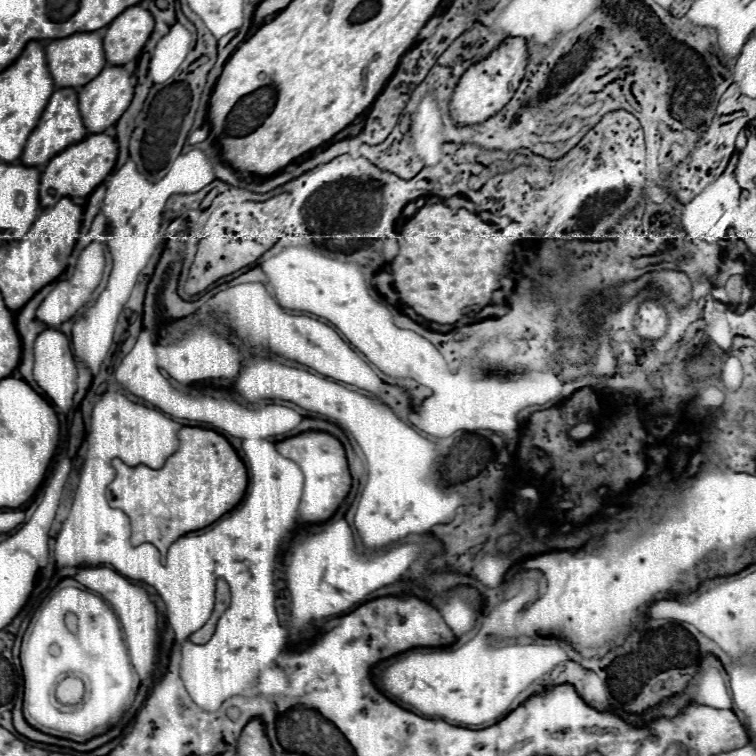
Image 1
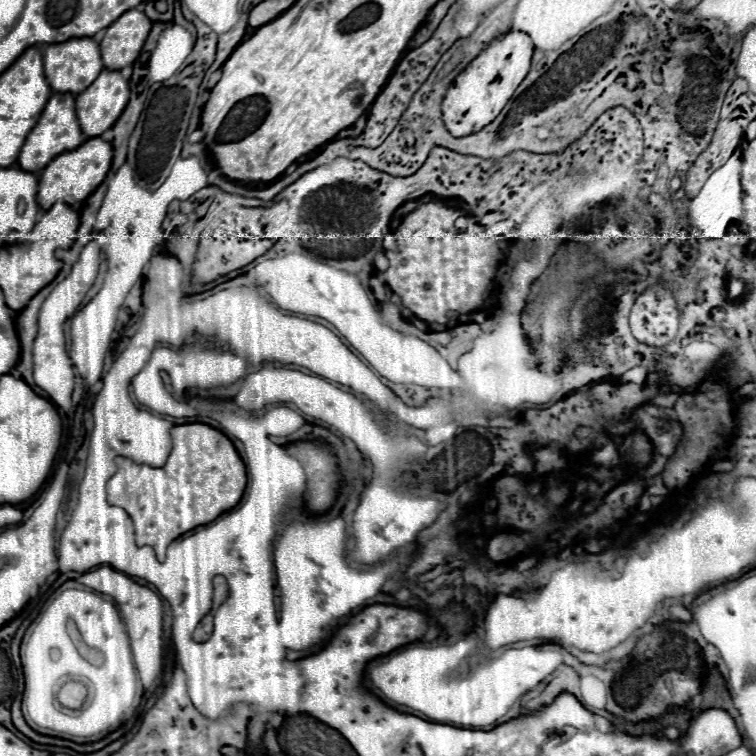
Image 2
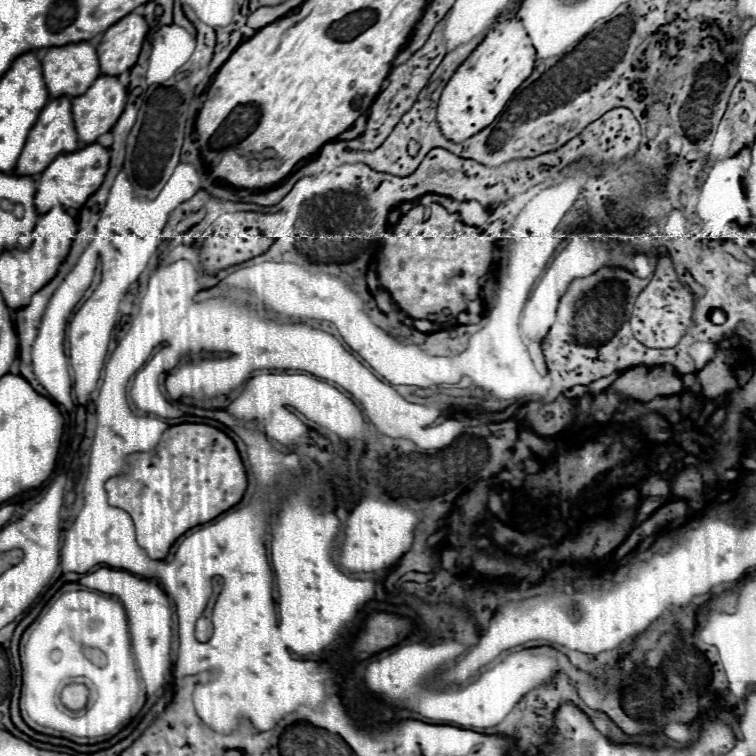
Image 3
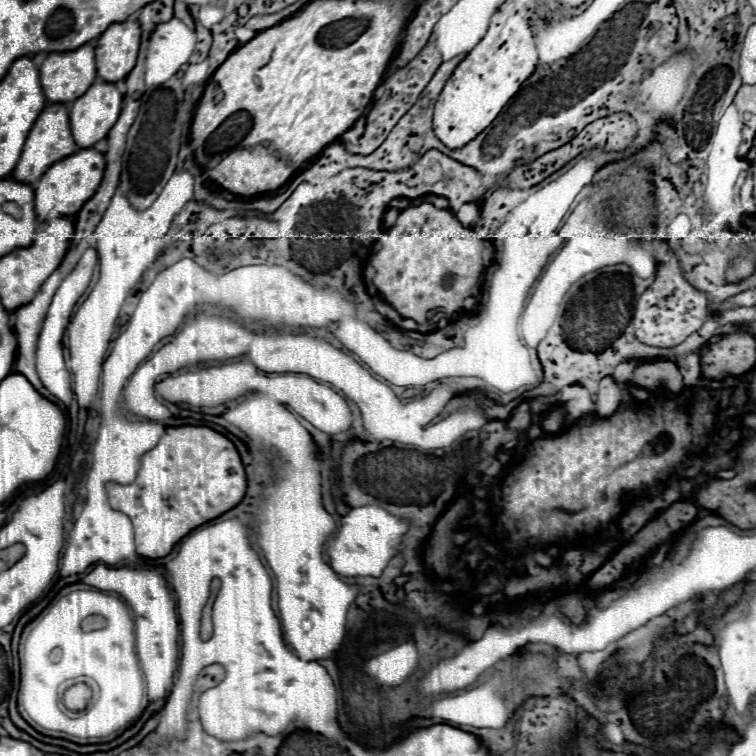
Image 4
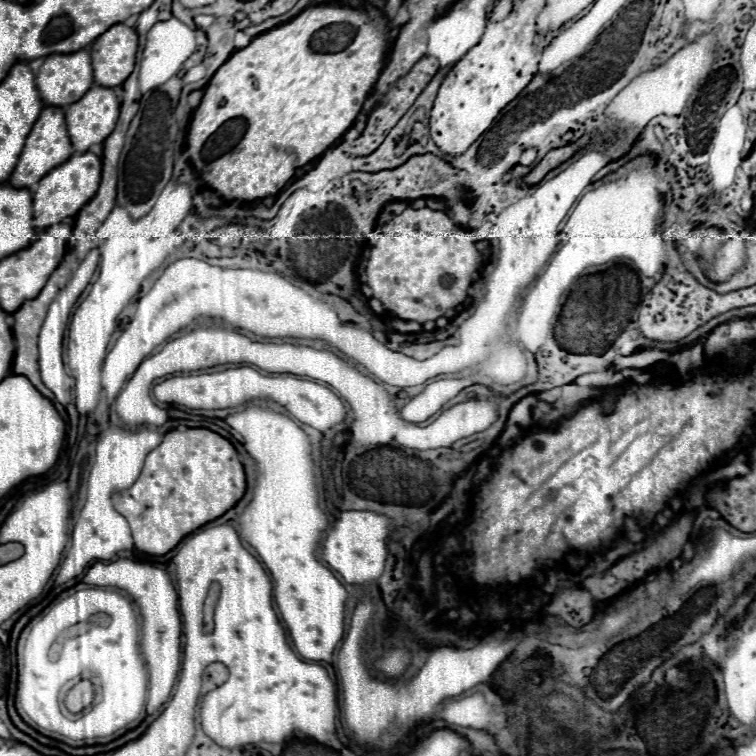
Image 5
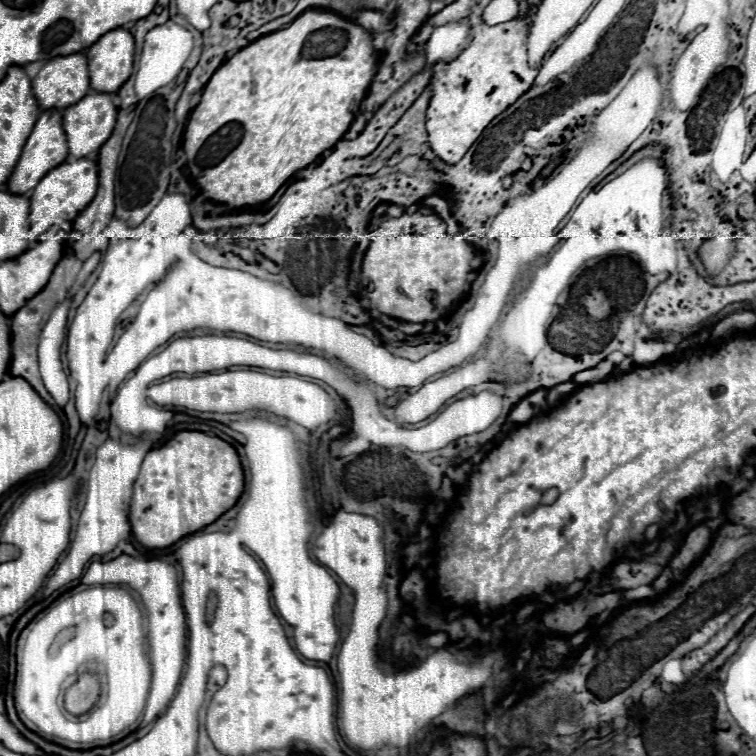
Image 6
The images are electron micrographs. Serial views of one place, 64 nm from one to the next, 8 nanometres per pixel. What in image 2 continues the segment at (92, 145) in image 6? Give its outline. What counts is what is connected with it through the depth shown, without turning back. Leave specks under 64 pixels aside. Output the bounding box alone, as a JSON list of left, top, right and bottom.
[76,70,130,138]

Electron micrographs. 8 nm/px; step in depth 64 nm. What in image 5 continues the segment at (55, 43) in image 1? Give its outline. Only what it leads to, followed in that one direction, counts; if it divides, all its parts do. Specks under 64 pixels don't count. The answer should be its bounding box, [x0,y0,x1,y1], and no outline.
[36,50,94,106]

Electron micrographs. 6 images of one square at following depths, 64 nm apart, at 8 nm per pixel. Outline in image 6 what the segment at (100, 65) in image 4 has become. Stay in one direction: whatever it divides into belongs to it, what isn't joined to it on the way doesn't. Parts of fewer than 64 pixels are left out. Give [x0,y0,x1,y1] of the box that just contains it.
[86,28,134,92]

